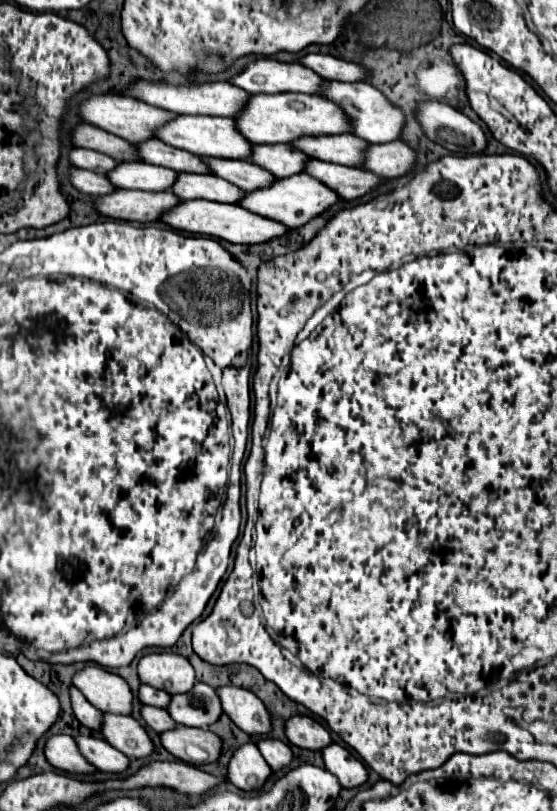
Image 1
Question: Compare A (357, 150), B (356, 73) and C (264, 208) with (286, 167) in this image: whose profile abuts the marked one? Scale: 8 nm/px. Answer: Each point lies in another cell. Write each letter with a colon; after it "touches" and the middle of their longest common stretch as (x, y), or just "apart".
A: touches (298, 150)
B: apart
C: touches (288, 175)

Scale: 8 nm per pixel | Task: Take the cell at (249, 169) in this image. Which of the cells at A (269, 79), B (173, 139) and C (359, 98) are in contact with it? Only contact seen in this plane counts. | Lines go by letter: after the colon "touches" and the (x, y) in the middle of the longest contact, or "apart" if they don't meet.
A: apart
B: touches (223, 157)
C: apart

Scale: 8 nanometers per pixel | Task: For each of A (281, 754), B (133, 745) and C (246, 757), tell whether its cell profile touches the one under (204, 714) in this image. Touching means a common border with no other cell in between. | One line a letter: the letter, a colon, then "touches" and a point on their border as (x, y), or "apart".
A: apart
B: apart
C: apart

